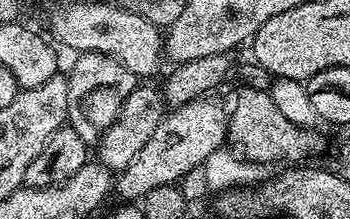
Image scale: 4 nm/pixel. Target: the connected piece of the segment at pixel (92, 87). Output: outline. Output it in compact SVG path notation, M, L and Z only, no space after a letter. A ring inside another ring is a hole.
M83 53L76 58L73 70L67 73L67 124L79 131L79 139L87 143L100 142L101 136L111 128L121 114L127 95L136 89L139 79L119 59L102 53Z

